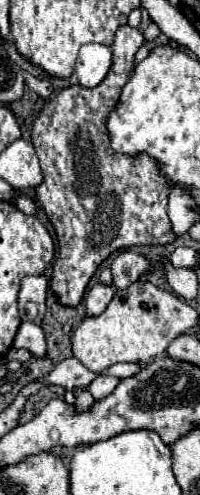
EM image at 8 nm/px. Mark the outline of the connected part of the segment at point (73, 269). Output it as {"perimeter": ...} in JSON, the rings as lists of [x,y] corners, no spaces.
{"perimeter":[[[129,25],[119,27],[113,43],[113,65],[107,77],[93,89],[71,85],[59,91],[53,99],[45,103],[45,107],[39,111],[37,119],[33,121],[31,143],[35,145],[37,157],[41,161],[41,173],[43,173],[43,183],[37,185],[35,199],[45,211],[47,219],[51,221],[57,233],[57,247],[59,247],[57,259],[53,261],[53,275],[49,281],[49,289],[57,297],[57,303],[65,307],[77,307],[81,303],[89,279],[113,251],[119,251],[123,247],[133,247],[133,245],[169,245],[177,239],[177,235],[171,229],[171,221],[167,217],[167,197],[171,185],[167,185],[167,177],[159,171],[157,161],[147,153],[137,153],[137,155],[115,153],[107,131],[109,113],[115,109],[121,89],[129,81],[135,53],[143,43],[145,39],[139,29],[133,29]]]}

